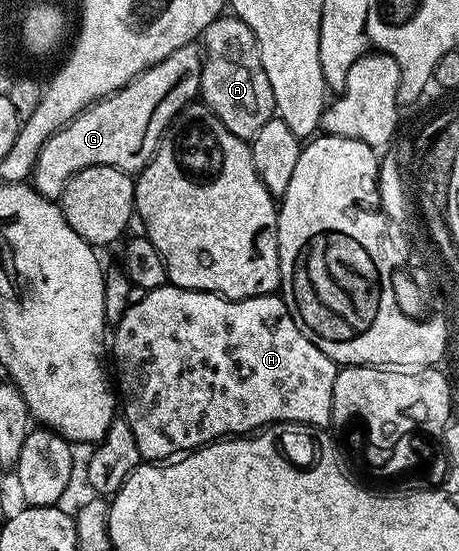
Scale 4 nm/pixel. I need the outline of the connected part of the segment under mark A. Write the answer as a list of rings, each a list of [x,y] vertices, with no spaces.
[[[222,16],[205,30],[199,98],[208,110],[219,116],[227,132],[246,140],[252,140],[259,128],[275,117],[271,80],[267,80],[255,32],[247,28],[242,18]]]

